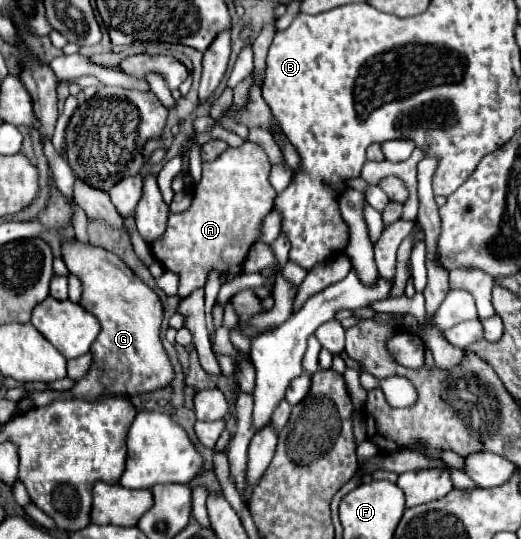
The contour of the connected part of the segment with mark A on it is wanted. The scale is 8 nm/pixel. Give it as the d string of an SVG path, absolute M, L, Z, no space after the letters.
M244 142L240 148L226 148L216 160L202 164L202 178L198 184L194 184L190 208L180 214L170 212L166 232L150 244L152 256L164 266L164 270L178 274L180 298L192 294L196 288L204 288L208 274L212 270L220 274L222 284L230 282L232 278L244 272L244 260L248 256L248 250L252 248L252 244L260 240L262 220L274 208L276 190L272 188L268 176L270 176L270 162L266 162L266 154L262 154L262 148L254 146L252 142Z

